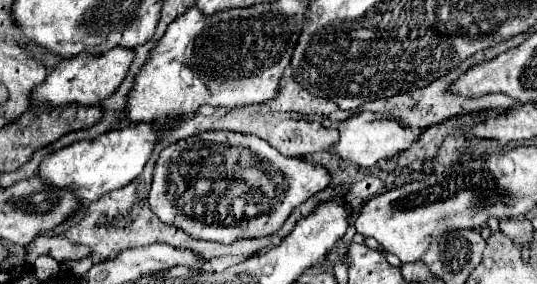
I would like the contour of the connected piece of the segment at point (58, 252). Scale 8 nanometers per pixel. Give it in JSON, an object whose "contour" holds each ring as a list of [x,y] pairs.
{"contour":[[[40,235],[28,245],[28,263],[34,263],[34,259],[40,255],[50,255],[58,263],[64,263],[70,259],[74,259],[74,261],[84,259],[84,257],[92,255],[92,251],[90,251],[90,247],[74,243],[66,237],[44,237],[44,235]]]}

